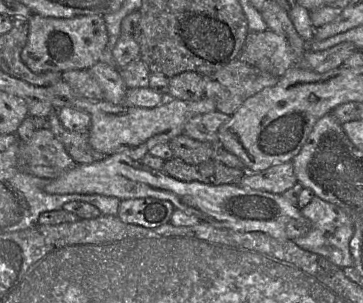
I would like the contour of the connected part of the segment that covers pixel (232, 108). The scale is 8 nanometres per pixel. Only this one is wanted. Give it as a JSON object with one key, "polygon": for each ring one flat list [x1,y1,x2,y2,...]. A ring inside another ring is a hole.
{"polygon":[[236,59,217,72,203,76,203,79,205,97,215,101,217,111,232,116,249,97,266,87,276,85,280,78,268,72,261,71,243,60]]}

